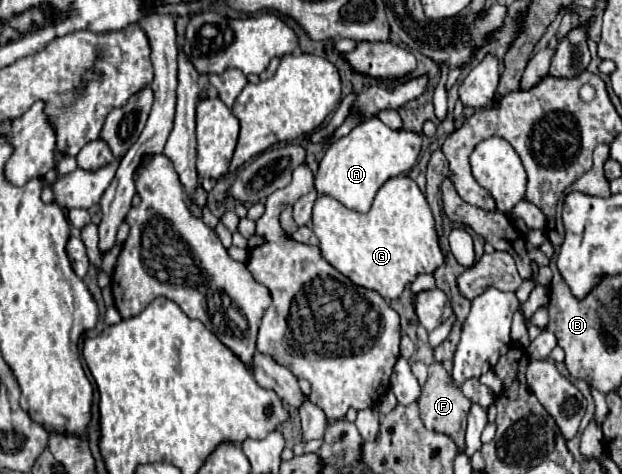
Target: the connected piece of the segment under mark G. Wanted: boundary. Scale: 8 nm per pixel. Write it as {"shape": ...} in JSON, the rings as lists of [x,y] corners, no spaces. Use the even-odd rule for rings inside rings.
{"shape":[[[409,176],[389,178],[365,214],[349,210],[327,194],[319,194],[313,204],[311,230],[319,238],[323,258],[333,268],[345,274],[353,284],[375,290],[387,300],[399,298],[417,274],[431,274],[443,264],[433,214],[423,192]]]}

